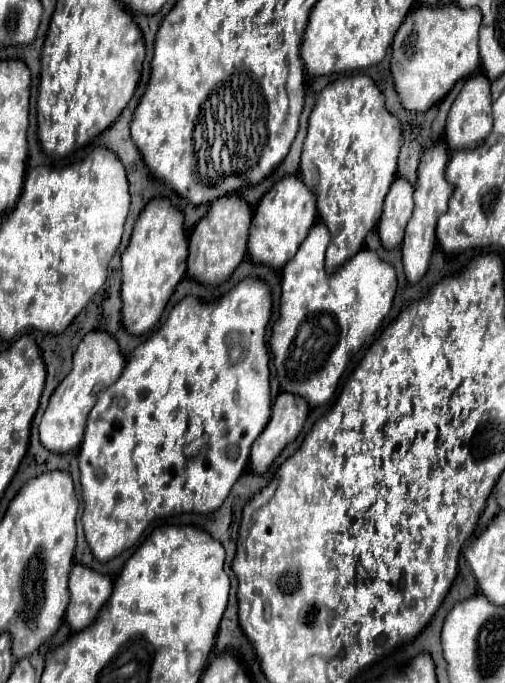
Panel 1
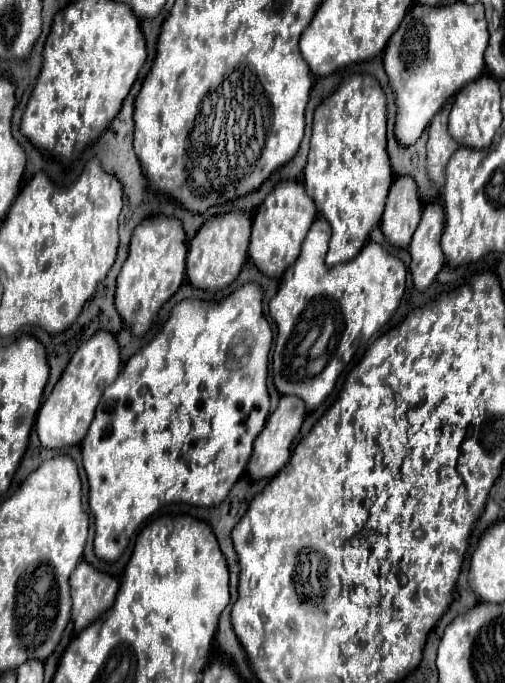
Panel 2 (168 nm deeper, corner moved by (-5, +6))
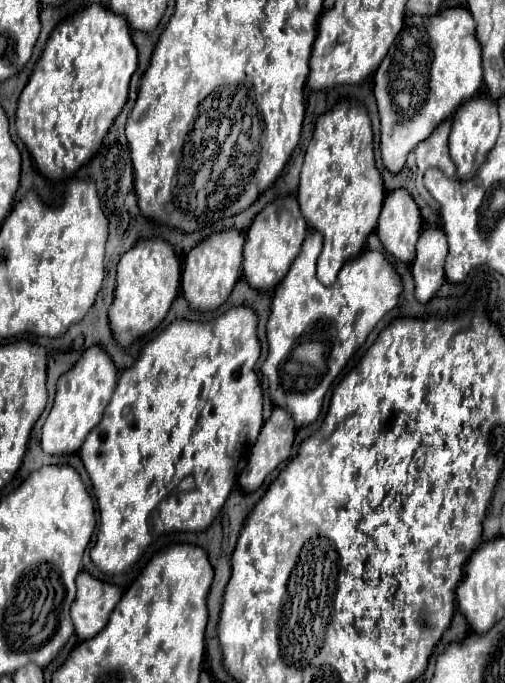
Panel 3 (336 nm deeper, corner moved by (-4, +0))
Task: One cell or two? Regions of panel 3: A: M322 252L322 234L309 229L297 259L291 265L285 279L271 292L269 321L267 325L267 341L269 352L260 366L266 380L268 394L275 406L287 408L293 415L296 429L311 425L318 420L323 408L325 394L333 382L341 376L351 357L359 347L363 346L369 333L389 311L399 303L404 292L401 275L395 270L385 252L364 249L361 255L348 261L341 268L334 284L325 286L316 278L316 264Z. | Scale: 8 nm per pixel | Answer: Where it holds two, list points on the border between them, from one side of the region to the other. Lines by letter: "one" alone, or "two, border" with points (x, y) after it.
A: one

